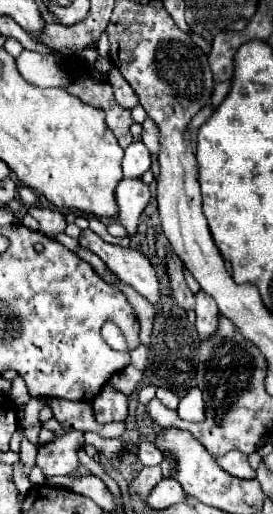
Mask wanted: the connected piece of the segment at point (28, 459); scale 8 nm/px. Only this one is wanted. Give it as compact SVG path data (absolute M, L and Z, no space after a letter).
M24 430L20 431L22 441L20 444L20 459L23 463L23 473L29 477L33 465L35 465L35 453L37 453L37 447L31 445L24 436Z

